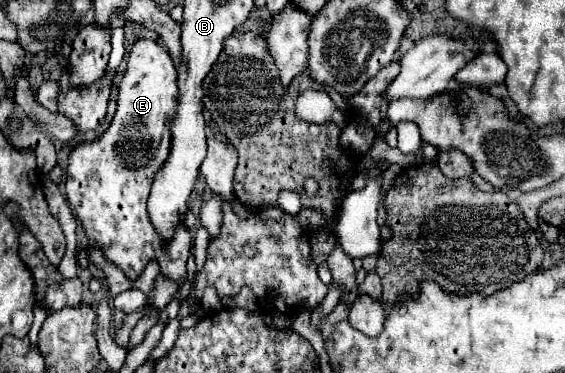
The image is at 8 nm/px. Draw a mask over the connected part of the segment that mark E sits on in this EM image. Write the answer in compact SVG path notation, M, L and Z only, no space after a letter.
M137 39L131 45L127 57L127 69L119 83L119 97L117 97L117 111L107 127L107 131L93 139L81 141L69 153L69 167L65 177L65 195L73 209L73 213L81 219L85 233L101 247L109 261L123 269L129 279L137 279L149 261L157 261L161 265L161 275L169 277L175 283L185 279L185 265L191 255L191 235L189 229L181 223L177 227L173 239L169 243L161 243L161 235L153 227L149 213L147 213L147 197L151 191L151 183L165 159L169 157L169 143L171 143L171 127L173 115L177 113L177 67L167 51L167 47L159 45L153 39Z

